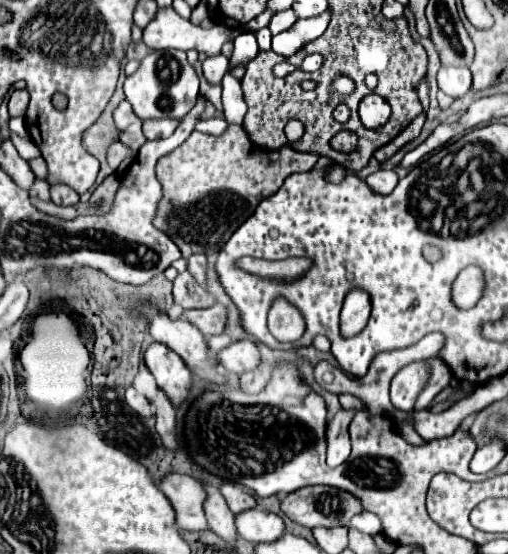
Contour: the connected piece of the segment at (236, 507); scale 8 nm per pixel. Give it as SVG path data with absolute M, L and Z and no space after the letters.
M227 482L219 490L221 490L223 498L227 500L233 514L239 514L239 512L243 512L247 508L253 508L257 504L255 496L245 486L239 486L237 482Z

